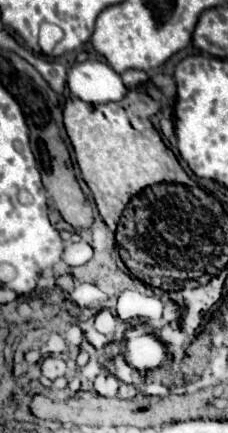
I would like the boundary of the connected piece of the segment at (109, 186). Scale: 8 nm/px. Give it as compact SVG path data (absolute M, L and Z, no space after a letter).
M132 90L120 102L96 106L76 98L68 98L64 106L64 126L68 136L72 136L72 146L76 152L78 166L82 170L82 178L94 194L100 216L113 233L130 198L136 196L140 190L156 184L156 180L190 180L188 174L182 170L180 162L176 160L174 152L162 142L158 130L150 122L152 112L148 112L146 100L154 98L148 96L144 90L140 92L142 94L136 94Z

